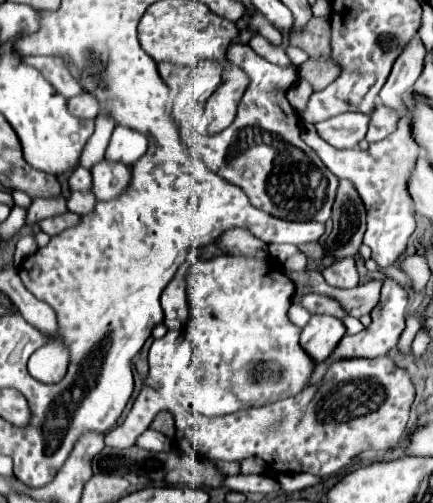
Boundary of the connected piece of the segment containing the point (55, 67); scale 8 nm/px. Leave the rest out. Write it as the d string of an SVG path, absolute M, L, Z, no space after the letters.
M26 56L22 58L24 64L34 66L36 70L40 70L44 74L44 78L56 88L58 94L72 98L82 94L82 86L70 76L66 64L62 58L52 58L52 56Z

